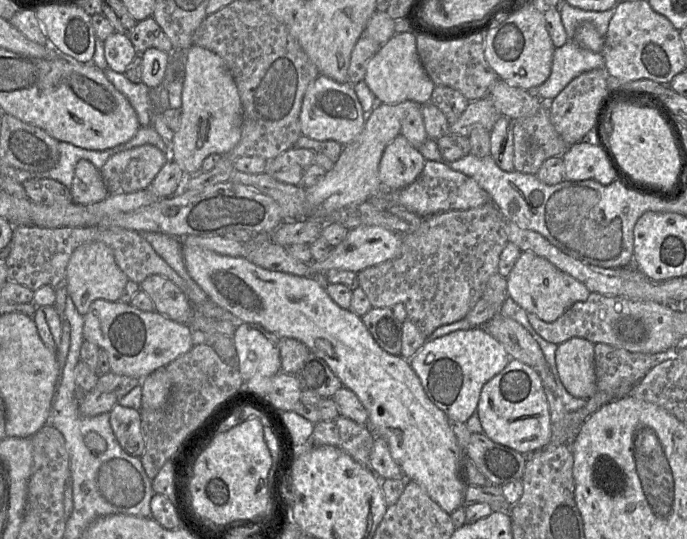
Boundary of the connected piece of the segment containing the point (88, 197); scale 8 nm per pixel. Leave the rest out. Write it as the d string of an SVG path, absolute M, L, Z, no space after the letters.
M85 159L77 162L69 190L72 202L81 205L100 202L109 195L100 170Z

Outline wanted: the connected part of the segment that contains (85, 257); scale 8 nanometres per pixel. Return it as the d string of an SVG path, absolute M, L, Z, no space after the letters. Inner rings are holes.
M103 242L85 243L70 256L64 285L77 311L84 316L97 299L118 301L129 278L117 265L113 251Z

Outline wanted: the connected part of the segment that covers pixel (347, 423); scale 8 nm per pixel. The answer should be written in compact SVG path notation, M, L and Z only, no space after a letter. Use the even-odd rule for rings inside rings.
M340 415L332 421L315 424L309 446L337 447L363 467L371 469L370 454L375 437L367 425L360 425Z

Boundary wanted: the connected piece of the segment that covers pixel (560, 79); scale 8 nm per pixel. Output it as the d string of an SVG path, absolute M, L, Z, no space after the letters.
M573 40L555 48L551 74L541 85L527 90L543 102L550 102L577 76L593 69L605 69L602 53L581 48Z

